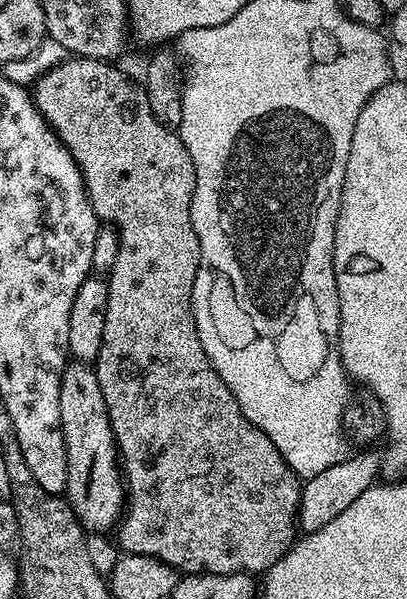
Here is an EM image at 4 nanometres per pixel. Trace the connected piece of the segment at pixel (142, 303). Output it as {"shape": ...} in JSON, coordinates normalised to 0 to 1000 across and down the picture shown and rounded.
{"shape":[[[162,95],[157,104],[125,114],[93,130],[76,150],[81,172],[91,185],[108,194],[125,215],[140,222],[140,230],[189,269],[189,279],[209,302],[209,319],[224,334],[224,347],[233,347],[241,366],[287,384],[290,432],[263,457],[268,492],[263,494],[263,541],[253,541],[253,581],[243,581],[243,594],[233,606],[243,648],[253,654],[253,668],[263,674],[263,694],[278,716],[278,733],[287,736],[292,776],[302,786],[302,803],[312,820],[312,836],[302,863],[285,880],[283,905],[305,923],[371,928],[447,960],[457,958],[617,958],[649,960],[683,935],[703,930],[722,910],[720,885],[732,883],[732,851],[742,816],[742,800],[695,768],[686,748],[666,741],[666,735],[587,681],[577,661],[568,661],[568,648],[548,641],[548,634],[528,621],[509,588],[484,559],[484,536],[474,526],[474,476],[484,449],[494,439],[489,421],[489,394],[479,394],[479,381],[469,374],[469,334],[479,321],[479,274],[469,267],[469,254],[450,240],[442,222],[396,205],[364,174],[359,145],[334,144],[302,119],[268,100],[243,97]]]}

